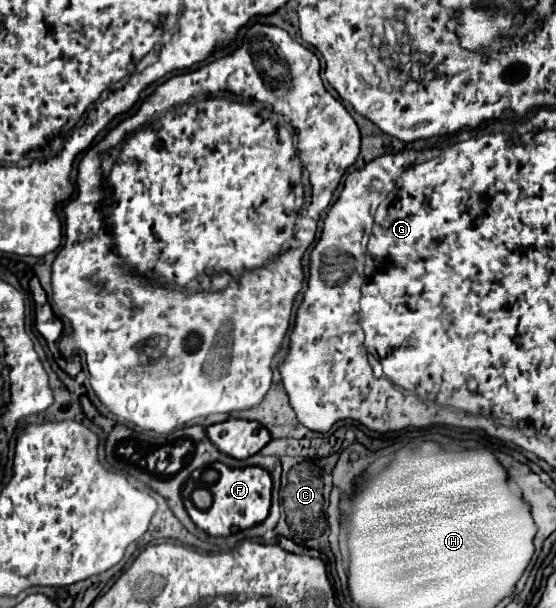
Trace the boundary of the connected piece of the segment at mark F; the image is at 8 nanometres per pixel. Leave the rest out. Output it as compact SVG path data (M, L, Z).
M222 465L220 467L220 479L216 485L210 487L210 493L214 497L214 503L208 511L197 509L190 498L184 498L183 503L187 513L200 529L204 529L208 535L230 535L232 527L238 529L248 529L258 523L262 523L268 517L270 511L270 497L272 497L272 477L266 469L262 467L242 467L242 469L232 469Z

